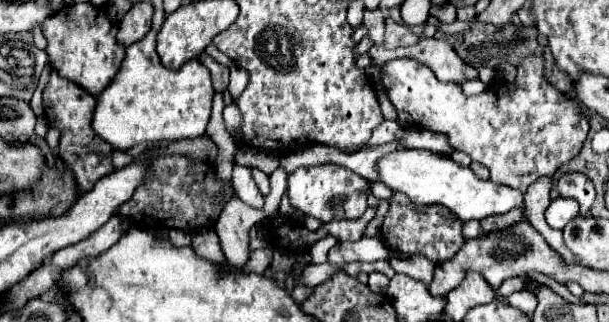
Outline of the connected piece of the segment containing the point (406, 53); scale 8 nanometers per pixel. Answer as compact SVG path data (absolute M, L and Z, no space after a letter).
M423 38L415 46L397 48L397 50L371 46L371 50L367 54L369 54L373 66L381 66L383 60L387 62L393 58L413 58L413 60L429 66L441 82L463 84L467 80L477 78L477 70L463 64L451 44L435 40L435 38Z

